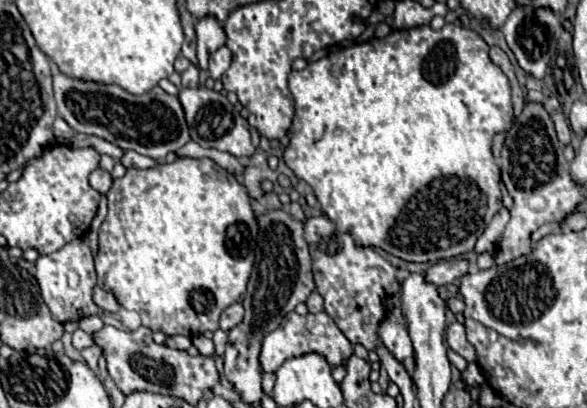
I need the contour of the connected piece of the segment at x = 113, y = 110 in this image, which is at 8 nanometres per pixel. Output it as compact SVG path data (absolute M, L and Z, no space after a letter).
M56 66L52 68L52 74L58 114L76 132L100 136L120 146L122 150L134 150L158 162L162 162L168 152L176 152L186 142L190 142L188 124L180 100L176 96L166 94L160 86L152 88L142 96L134 96L130 92L124 92L116 84L94 84L64 76L56 70Z

